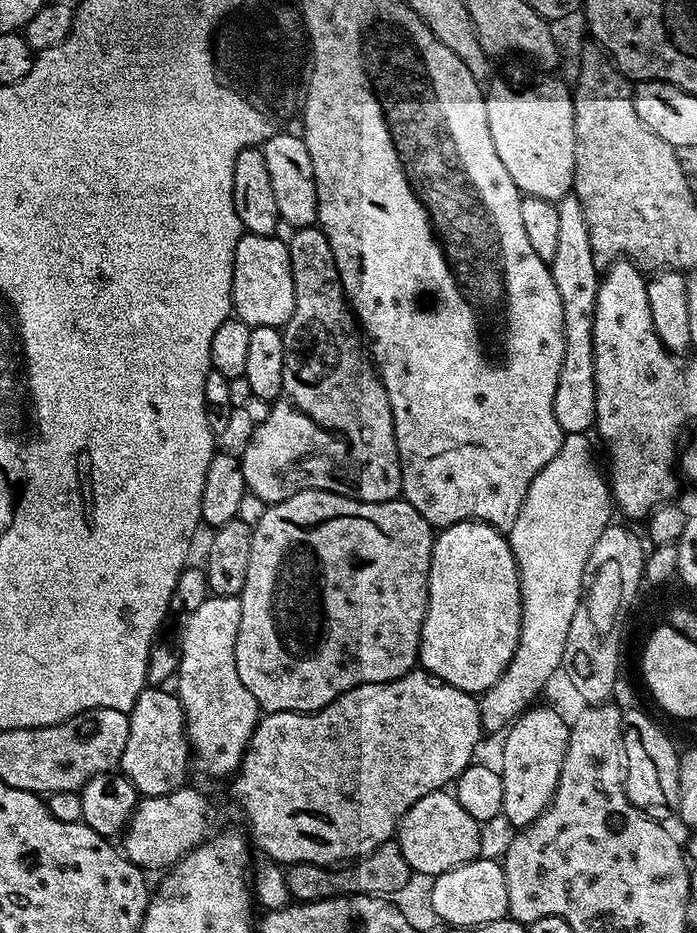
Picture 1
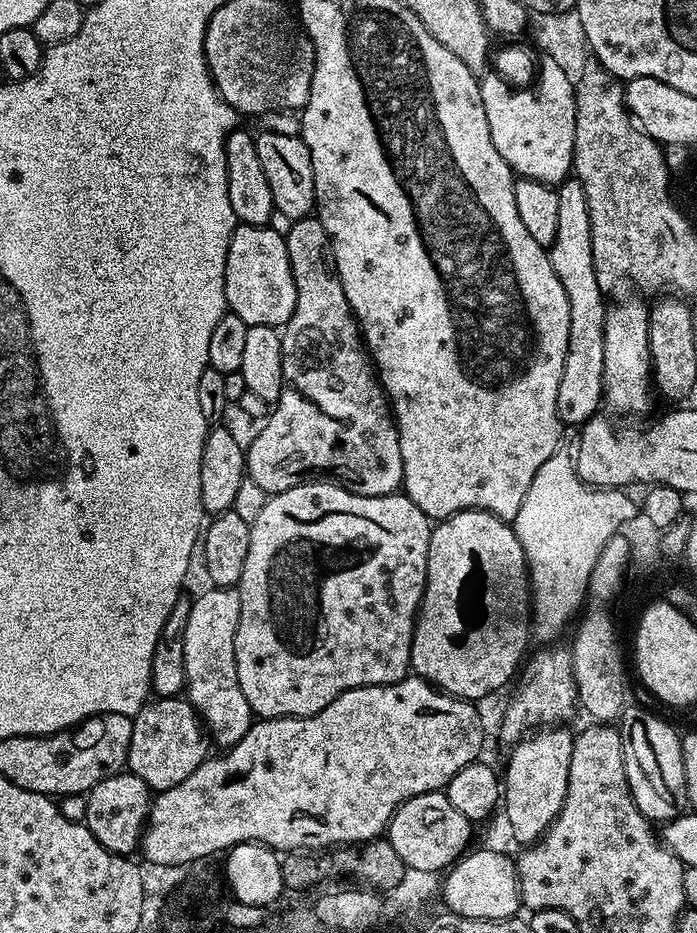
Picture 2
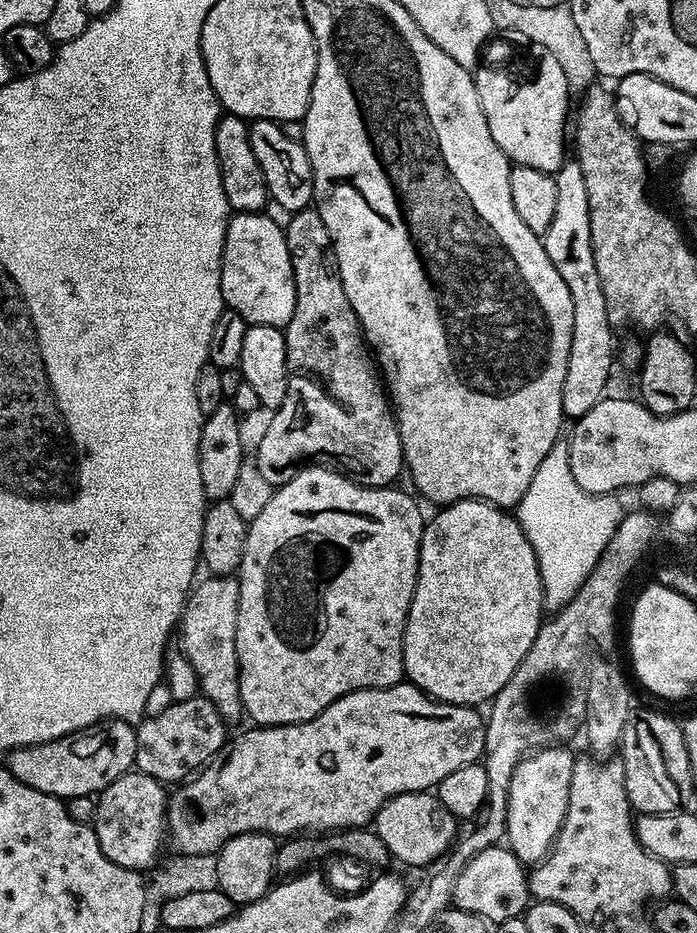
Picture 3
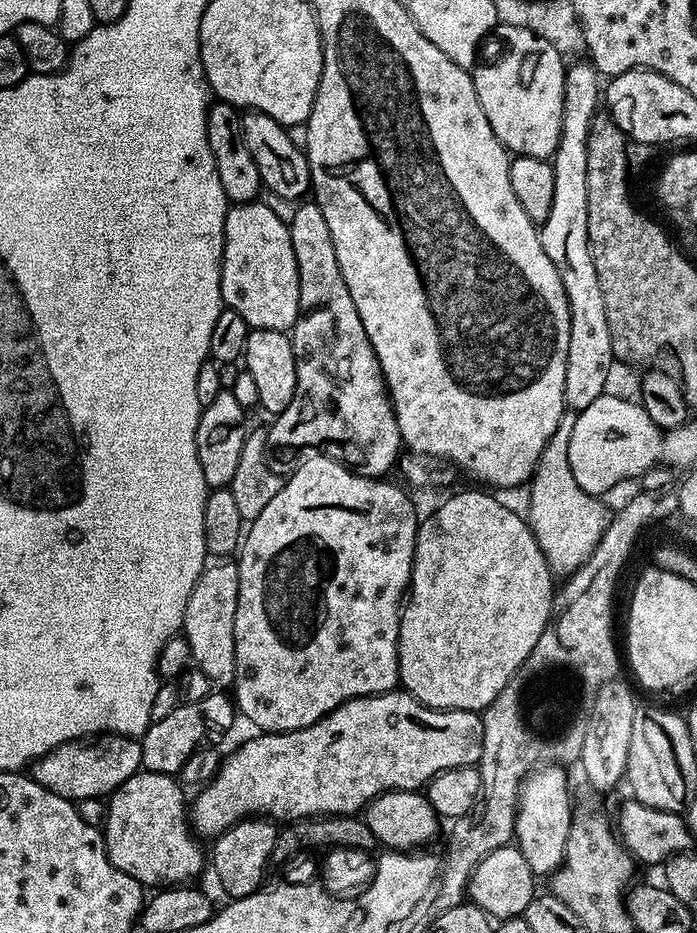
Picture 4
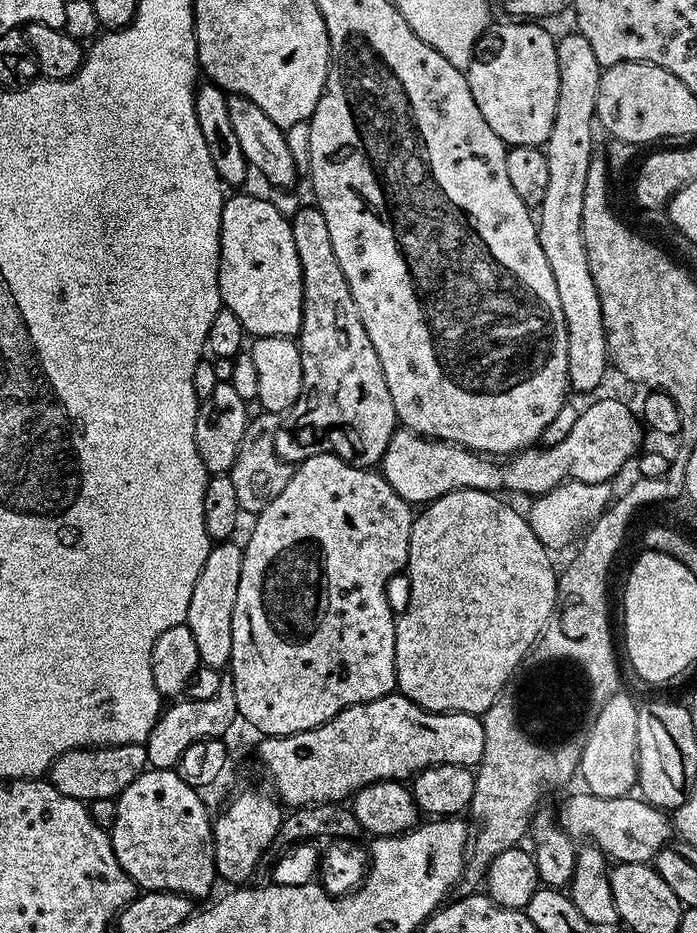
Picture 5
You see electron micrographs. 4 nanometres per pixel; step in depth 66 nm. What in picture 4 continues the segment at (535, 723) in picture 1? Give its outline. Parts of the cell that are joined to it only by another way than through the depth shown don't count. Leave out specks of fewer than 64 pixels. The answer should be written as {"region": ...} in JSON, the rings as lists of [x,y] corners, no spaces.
{"region":[[[545,764],[528,773],[520,786],[520,803],[516,806],[515,847],[526,858],[533,876],[551,877],[564,861],[566,842],[570,838],[574,799],[568,793],[568,776],[559,764]]]}

